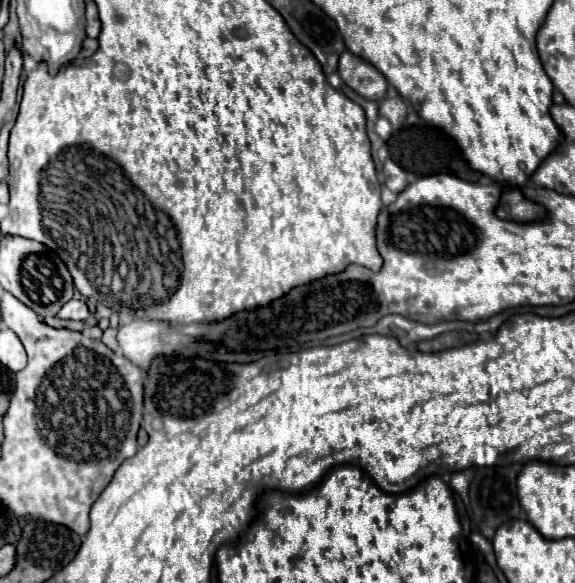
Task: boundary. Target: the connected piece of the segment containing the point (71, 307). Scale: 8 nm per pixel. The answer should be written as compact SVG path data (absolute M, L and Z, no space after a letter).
M71 299L67 301L61 311L57 313L59 319L75 319L75 321L85 321L89 317L89 309L85 305L85 301L77 301L77 299Z

